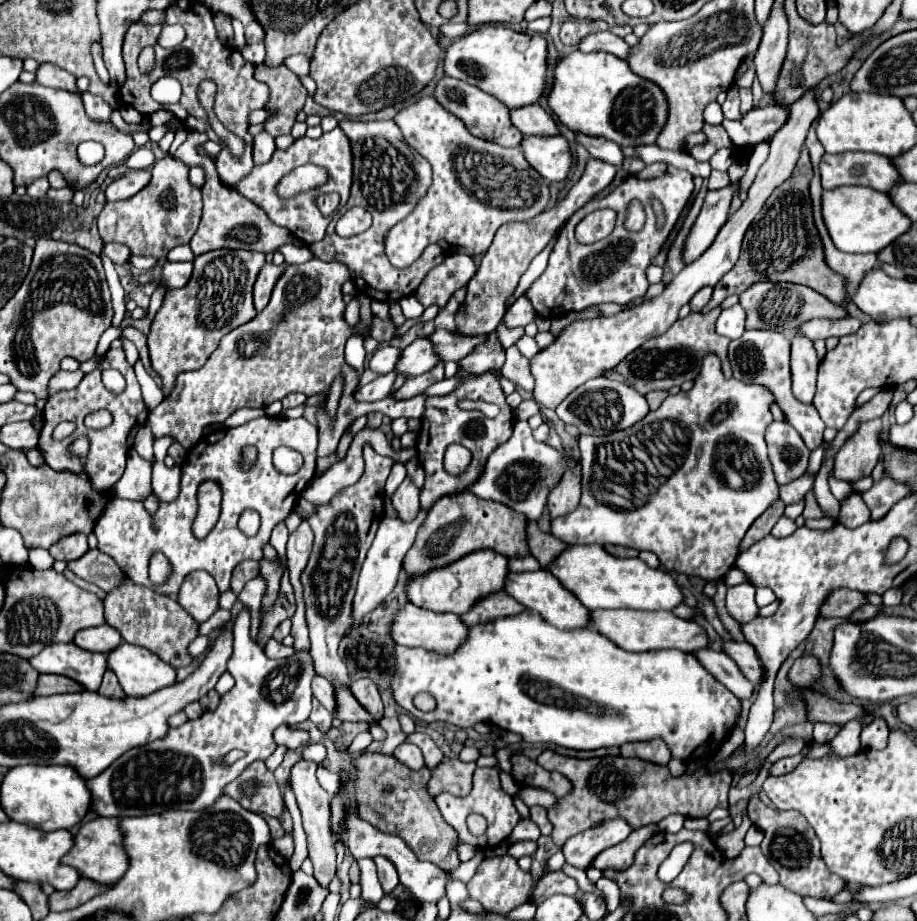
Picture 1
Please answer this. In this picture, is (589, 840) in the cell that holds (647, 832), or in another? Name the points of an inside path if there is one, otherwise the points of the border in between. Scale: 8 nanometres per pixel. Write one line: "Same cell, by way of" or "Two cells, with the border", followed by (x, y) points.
Two cells, with the border (592, 866), (595, 857), (601, 851), (605, 851), (605, 849), (621, 843), (621, 841), (625, 841), (632, 830)

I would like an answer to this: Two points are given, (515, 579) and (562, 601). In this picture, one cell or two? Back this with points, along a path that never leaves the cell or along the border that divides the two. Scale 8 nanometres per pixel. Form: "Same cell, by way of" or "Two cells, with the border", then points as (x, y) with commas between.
Same cell, by way of (551, 587)

